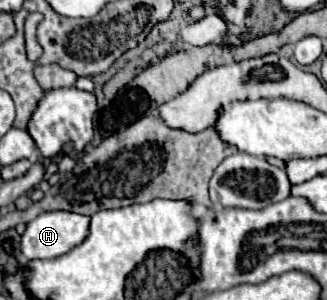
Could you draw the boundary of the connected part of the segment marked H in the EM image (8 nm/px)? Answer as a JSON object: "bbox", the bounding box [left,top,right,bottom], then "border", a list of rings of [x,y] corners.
{"bbox":[22,211,90,259],"border":[[[50,211],[38,215],[34,221],[26,225],[26,233],[22,235],[22,255],[24,259],[56,259],[76,245],[80,245],[88,237],[90,229],[90,217],[80,215],[80,213],[70,213],[70,211]]]}

